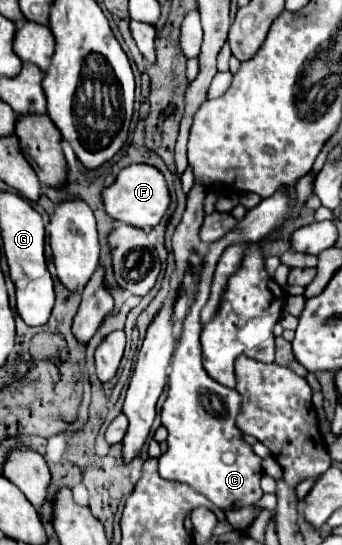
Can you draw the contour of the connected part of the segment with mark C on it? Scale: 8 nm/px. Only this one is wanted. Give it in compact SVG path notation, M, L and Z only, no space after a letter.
M311 174L301 178L301 182L297 182L297 206L289 208L289 198L285 198L285 194L281 192L277 192L267 200L261 200L253 210L245 214L243 220L237 222L237 226L231 232L227 232L221 240L209 244L207 252L201 258L201 266L195 272L199 278L199 288L177 338L177 346L171 358L167 400L161 410L161 422L169 430L169 438L167 438L169 450L159 458L159 476L165 480L177 480L189 484L191 488L207 496L221 510L255 504L263 496L259 486L263 470L261 470L261 458L253 454L251 446L241 438L241 432L235 426L235 416L237 410L241 408L239 394L215 382L203 370L201 342L199 342L201 308L209 300L213 272L221 254L233 244L261 242L267 230L271 230L281 218L289 220L297 216L309 196L313 196Z

